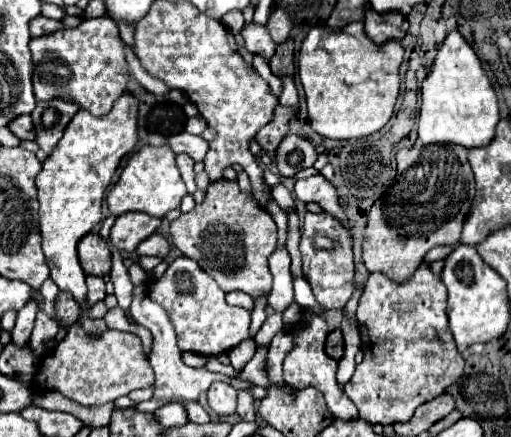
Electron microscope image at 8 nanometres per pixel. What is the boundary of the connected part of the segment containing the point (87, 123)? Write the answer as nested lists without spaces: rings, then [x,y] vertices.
[[[123,94],[109,114],[103,118],[91,116],[87,110],[79,110],[69,126],[65,128],[63,138],[53,148],[53,152],[43,162],[43,170],[37,174],[37,192],[39,192],[39,232],[41,246],[51,268],[51,278],[59,290],[67,290],[75,296],[81,306],[79,322],[89,334],[103,334],[107,330],[105,320],[87,318],[85,306],[85,272],[77,258],[79,240],[95,232],[101,222],[101,204],[107,186],[111,184],[123,156],[127,156],[137,144],[137,98]]]

